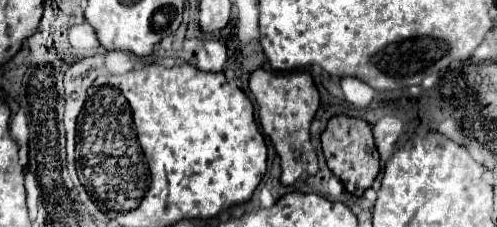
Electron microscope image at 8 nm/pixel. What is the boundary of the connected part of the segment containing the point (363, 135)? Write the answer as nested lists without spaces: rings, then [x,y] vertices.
[[[334,115],[326,129],[320,135],[322,139],[322,151],[326,157],[326,163],[330,171],[344,183],[346,191],[362,197],[364,191],[372,185],[376,173],[380,171],[380,159],[378,151],[374,147],[374,137],[372,137],[372,127],[360,117],[348,117],[348,115]]]

